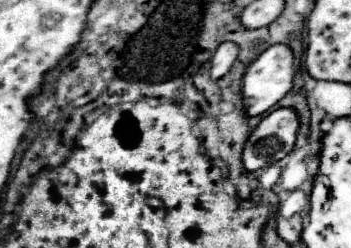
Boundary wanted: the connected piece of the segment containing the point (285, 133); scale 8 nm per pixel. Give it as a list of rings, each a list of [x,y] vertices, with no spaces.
[[[278,109],[268,113],[250,133],[242,149],[242,163],[246,171],[256,171],[286,157],[296,141],[298,115],[294,109]]]

